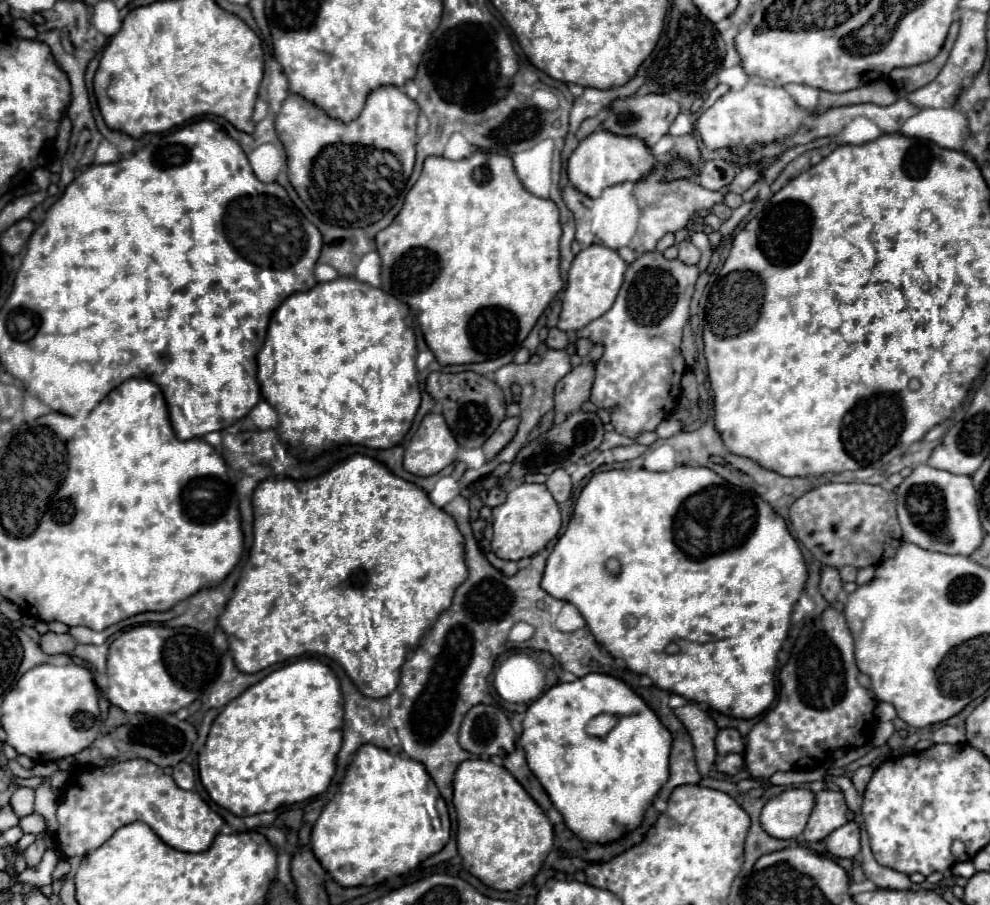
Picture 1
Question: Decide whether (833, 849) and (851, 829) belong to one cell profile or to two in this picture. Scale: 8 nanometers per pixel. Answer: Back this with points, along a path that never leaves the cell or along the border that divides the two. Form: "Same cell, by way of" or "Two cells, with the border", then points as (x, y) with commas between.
Same cell, by way of (843, 833)

